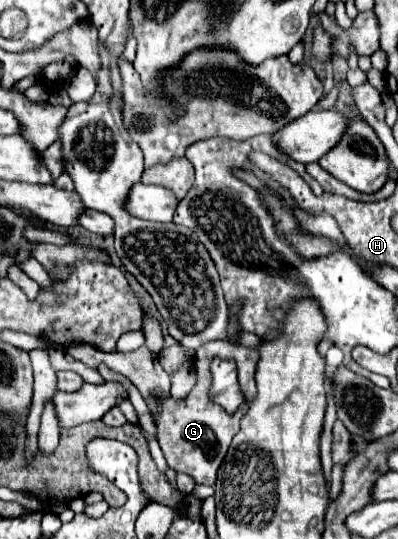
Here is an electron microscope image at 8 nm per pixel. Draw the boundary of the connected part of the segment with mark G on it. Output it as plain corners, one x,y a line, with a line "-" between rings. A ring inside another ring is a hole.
213,340
213,342
203,344
203,348
197,350
197,354
195,354
197,384
193,386
191,394
183,400
165,400
161,416
155,418
155,422
157,422
157,440
159,440
159,446
165,454
165,458
167,458
169,468
189,474
197,484
207,484
207,486
215,484
217,468
223,462
233,436
239,432
241,418
247,414
251,402
257,396
257,384
255,384
257,362
259,362
259,352
239,348
239,346
231,344
229,340
-
213,358
233,360
237,364
239,388
245,396
245,402
233,414
227,414
219,404
215,404
211,400
211,394
209,394
211,370
209,370
209,366
211,366

